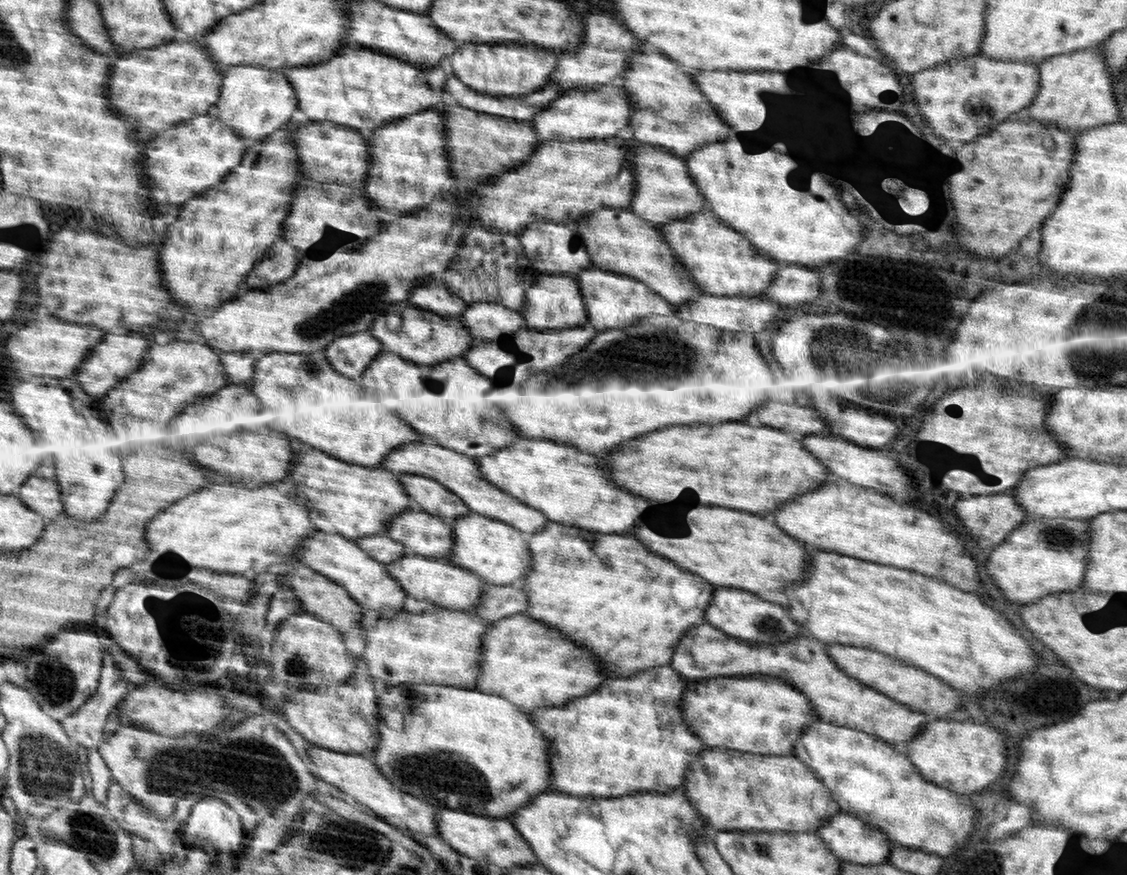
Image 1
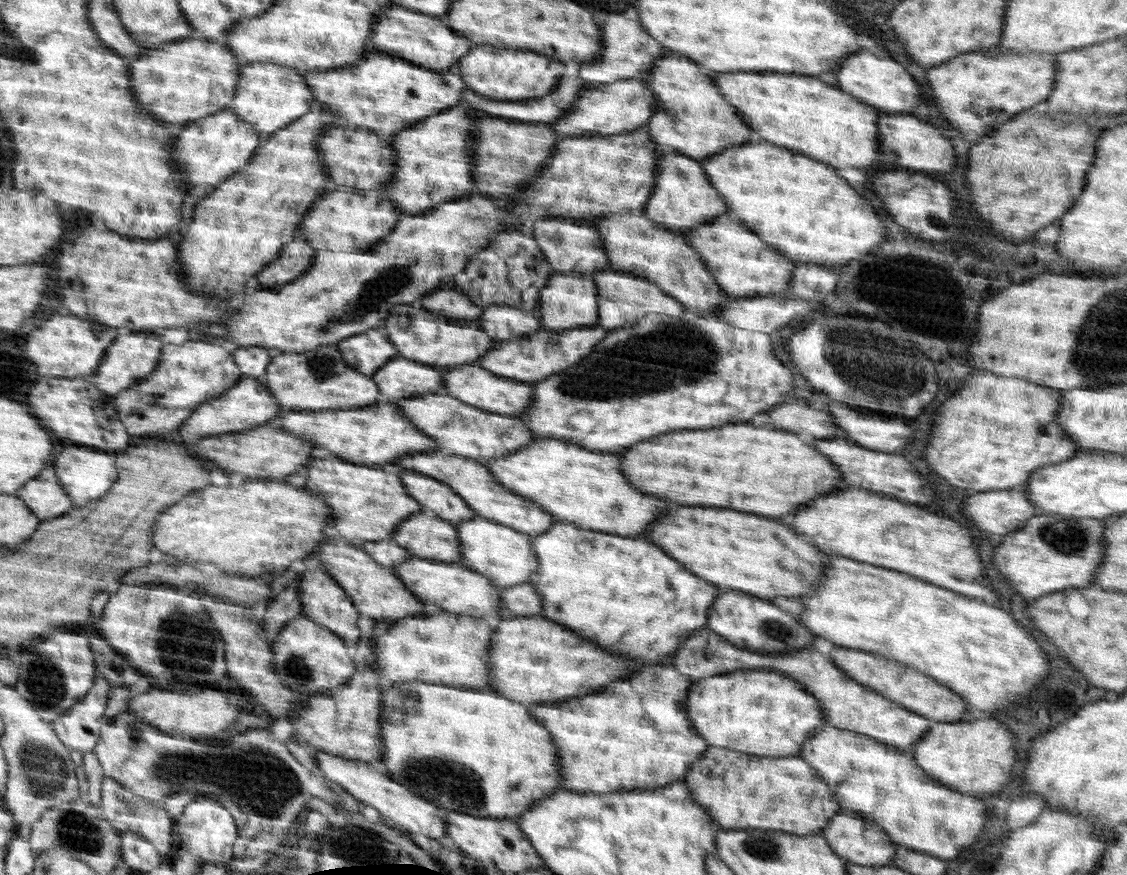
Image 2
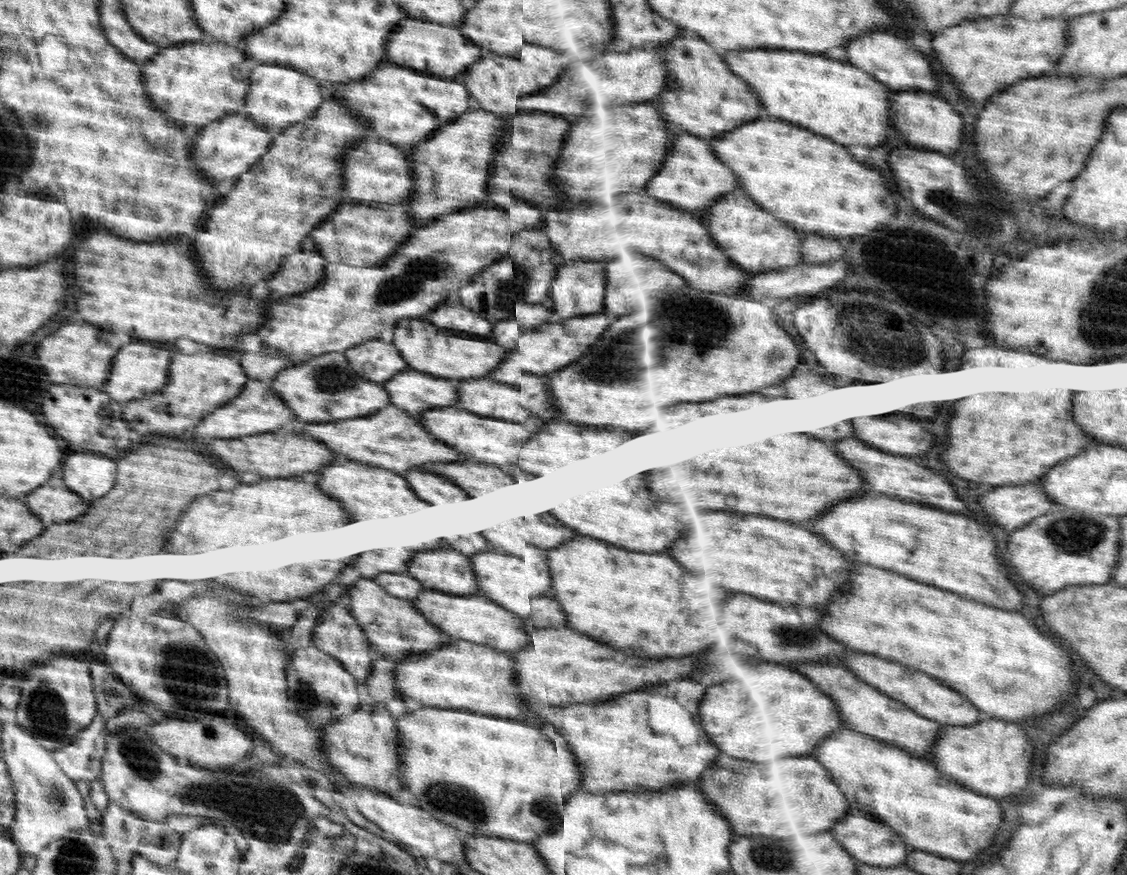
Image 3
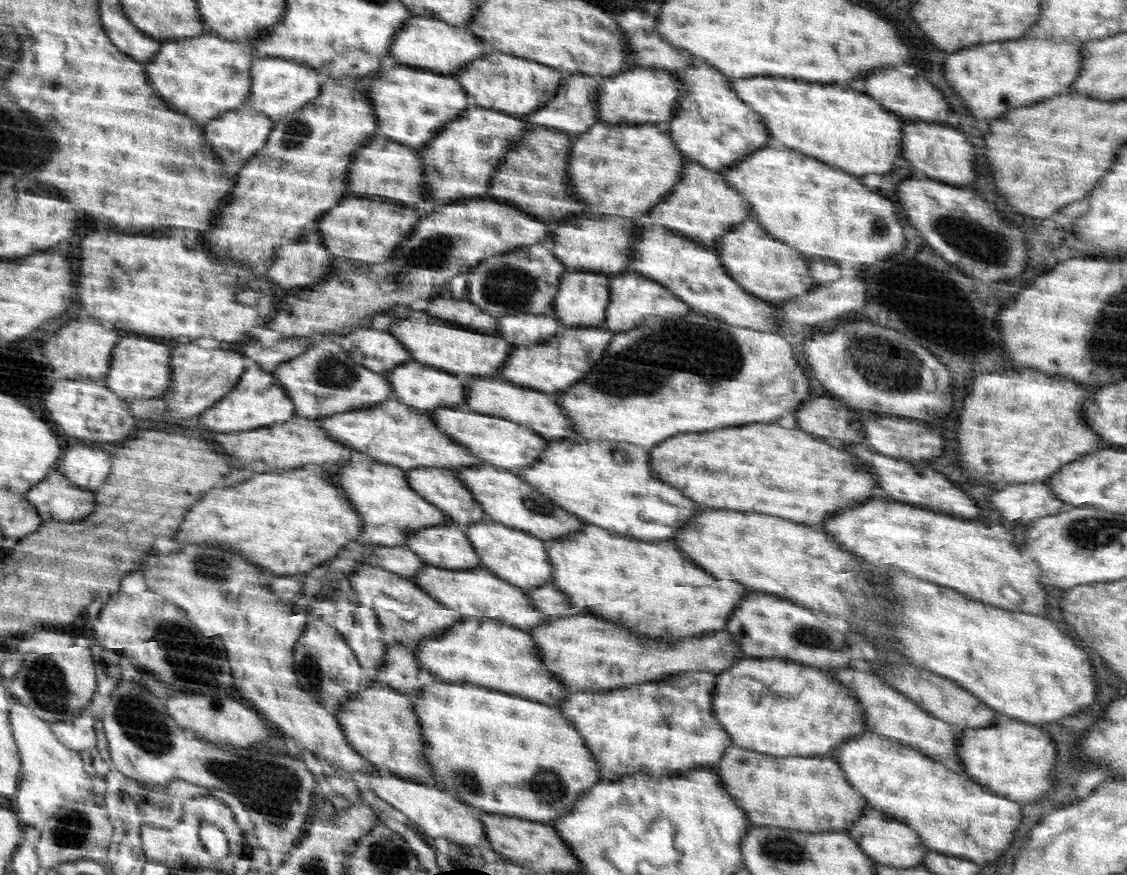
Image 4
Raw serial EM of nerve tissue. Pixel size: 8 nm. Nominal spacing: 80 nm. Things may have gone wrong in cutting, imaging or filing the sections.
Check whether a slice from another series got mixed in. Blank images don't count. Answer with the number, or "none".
none

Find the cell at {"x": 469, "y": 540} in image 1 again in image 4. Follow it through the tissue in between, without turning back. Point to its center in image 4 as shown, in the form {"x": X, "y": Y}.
{"x": 523, "y": 559}

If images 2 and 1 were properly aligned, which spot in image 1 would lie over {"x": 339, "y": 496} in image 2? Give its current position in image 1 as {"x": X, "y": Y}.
{"x": 344, "y": 495}

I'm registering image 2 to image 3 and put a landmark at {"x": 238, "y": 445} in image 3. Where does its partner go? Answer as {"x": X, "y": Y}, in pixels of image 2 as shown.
{"x": 237, "y": 439}

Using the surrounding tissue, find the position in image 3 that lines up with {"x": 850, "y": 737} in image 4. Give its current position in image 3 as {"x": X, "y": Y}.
{"x": 844, "y": 738}

